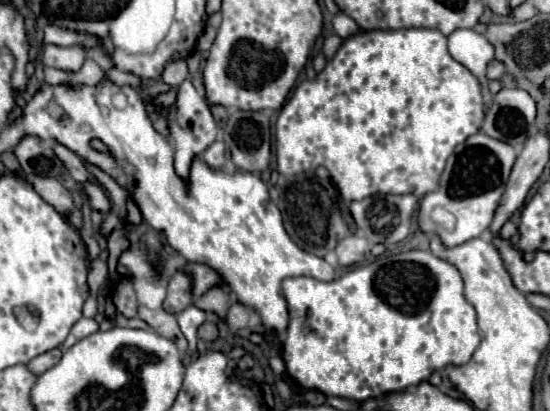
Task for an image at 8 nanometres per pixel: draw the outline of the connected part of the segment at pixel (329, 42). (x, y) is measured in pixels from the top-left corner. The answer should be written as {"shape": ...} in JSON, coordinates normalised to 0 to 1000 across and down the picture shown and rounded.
{"shape":[[[613,83],[591,92],[591,107],[587,107],[587,131],[591,131],[591,141],[602,146],[602,141],[609,136],[609,127],[613,127],[613,117],[616,117],[620,107],[624,107],[624,92],[613,88]]]}

